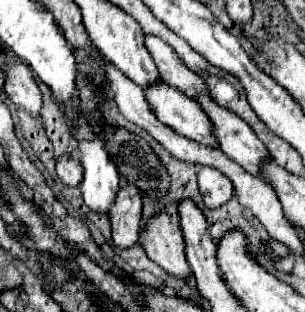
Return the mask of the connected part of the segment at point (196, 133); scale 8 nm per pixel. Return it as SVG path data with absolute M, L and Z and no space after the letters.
M162 77L156 83L144 87L144 97L156 119L160 119L164 125L188 139L208 143L208 147L218 147L216 139L212 139L208 117L204 115L204 111L200 111L200 105L170 83L166 83Z

